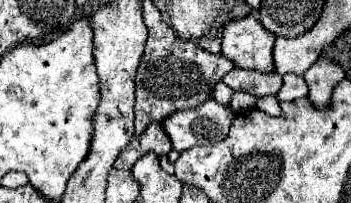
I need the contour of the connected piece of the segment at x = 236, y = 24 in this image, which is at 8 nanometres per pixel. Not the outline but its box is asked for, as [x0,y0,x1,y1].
[223,16,275,72]

